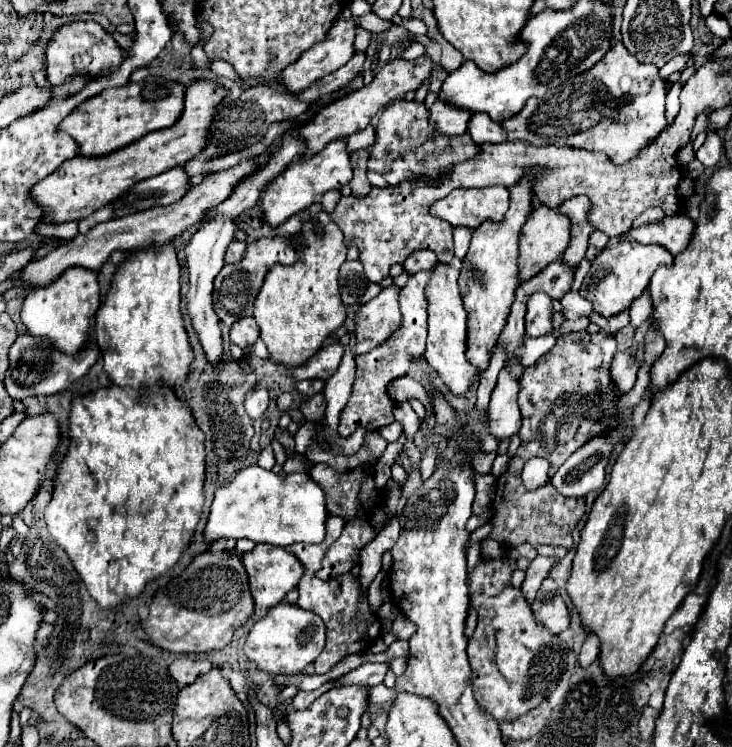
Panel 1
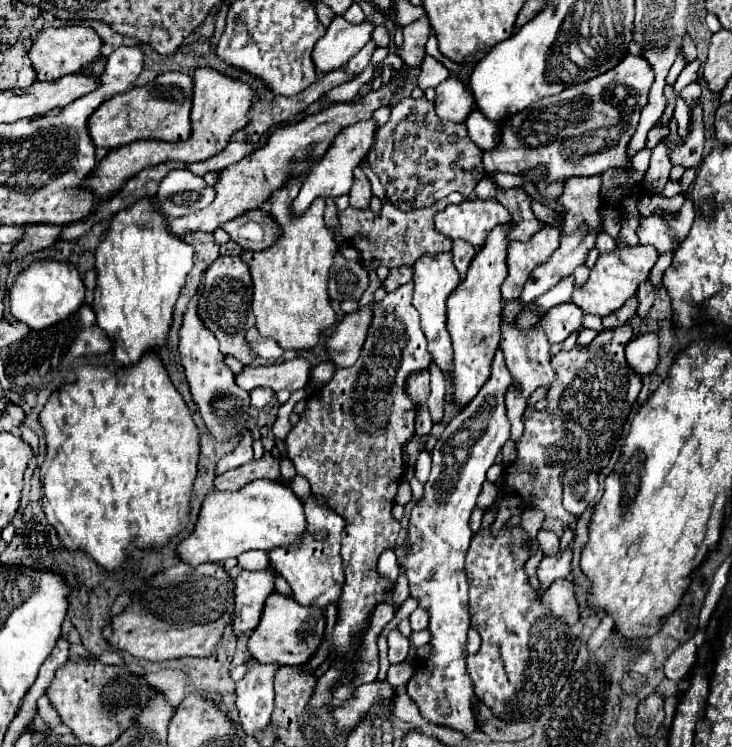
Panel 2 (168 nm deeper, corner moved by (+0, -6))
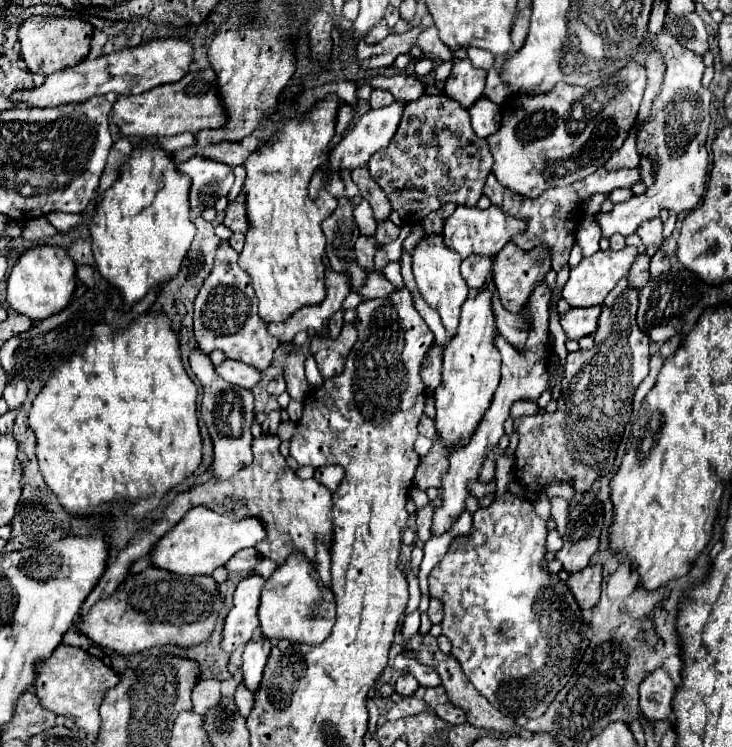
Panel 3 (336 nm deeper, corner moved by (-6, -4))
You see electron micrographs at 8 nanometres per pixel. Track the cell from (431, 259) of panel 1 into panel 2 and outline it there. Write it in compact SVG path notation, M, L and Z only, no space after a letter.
M400 266L400 268L390 270L390 276L386 278L386 282L384 282L382 286L384 286L388 292L392 292L392 290L400 288L402 284L412 282L412 278L414 278L414 274L412 274L412 266Z

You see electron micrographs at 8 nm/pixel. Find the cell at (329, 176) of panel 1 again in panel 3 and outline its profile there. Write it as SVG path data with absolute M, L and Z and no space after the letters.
M392 102L390 106L384 106L384 108L378 108L378 110L368 110L368 112L356 122L356 126L354 126L354 128L336 144L336 148L330 152L330 156L328 156L328 168L330 168L328 180L326 180L320 172L314 174L314 178L312 178L312 182L310 182L310 188L308 188L310 194L316 196L318 190L320 190L320 184L322 184L322 188L326 188L328 192L332 192L332 196L342 198L342 196L344 196L344 184L342 184L342 180L340 180L340 176L338 176L338 168L350 168L350 170L352 170L352 168L364 166L374 152L378 152L380 148L386 148L386 146L390 144L390 140L392 140L396 128L398 128L398 124L400 124L404 106L406 106L404 102Z

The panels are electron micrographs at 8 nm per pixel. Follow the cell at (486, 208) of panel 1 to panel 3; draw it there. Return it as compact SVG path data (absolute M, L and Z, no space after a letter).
M458 206L456 212L446 218L444 222L444 242L448 244L448 248L452 248L454 252L460 254L460 258L468 258L472 254L480 254L480 256L494 256L500 252L500 248L504 244L508 244L512 240L514 234L520 234L526 230L526 222L506 216L500 208L490 206L488 210L478 210L478 208L468 208L468 206Z

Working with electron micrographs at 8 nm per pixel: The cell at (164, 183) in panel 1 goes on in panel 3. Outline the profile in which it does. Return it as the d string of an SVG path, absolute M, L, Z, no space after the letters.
M192 156L180 162L180 170L192 178L190 208L210 208L222 196L226 196L234 184L232 168L224 162L208 160L204 156Z

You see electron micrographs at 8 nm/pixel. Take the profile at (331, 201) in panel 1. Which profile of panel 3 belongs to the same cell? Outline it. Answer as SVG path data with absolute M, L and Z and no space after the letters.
M340 198L338 208L322 222L322 230L326 236L326 256L330 268L336 272L348 272L352 288L358 288L366 280L366 272L354 260L354 242L360 232L354 222L354 206L350 198Z

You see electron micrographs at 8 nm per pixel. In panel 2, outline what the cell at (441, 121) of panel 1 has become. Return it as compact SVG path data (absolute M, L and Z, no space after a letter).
M448 78L436 86L434 106L436 106L438 118L462 124L468 118L468 114L472 112L474 100L462 82Z

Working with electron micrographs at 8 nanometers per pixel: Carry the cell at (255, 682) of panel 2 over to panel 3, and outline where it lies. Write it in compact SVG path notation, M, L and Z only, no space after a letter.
M260 636L258 640L250 640L244 648L242 674L244 674L244 680L246 680L246 688L250 692L254 692L258 688L260 680L262 680L262 670L268 662L270 648L272 648L272 642L264 640L264 636Z

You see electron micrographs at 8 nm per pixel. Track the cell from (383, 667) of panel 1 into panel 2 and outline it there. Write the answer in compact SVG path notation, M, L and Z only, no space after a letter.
M402 662L402 664L390 664L388 668L388 674L386 674L386 682L396 688L396 686L402 686L410 680L414 672L414 664L408 664L408 662Z

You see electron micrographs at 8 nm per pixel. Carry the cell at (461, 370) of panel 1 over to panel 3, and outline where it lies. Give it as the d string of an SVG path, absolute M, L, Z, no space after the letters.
M424 236L416 244L414 254L412 254L412 272L416 278L418 290L424 296L424 300L428 302L428 306L440 314L446 332L450 332L452 336L456 334L456 328L458 328L460 308L470 294L470 288L468 288L468 284L464 284L462 274L460 274L460 262L462 262L460 256L444 244L442 236Z

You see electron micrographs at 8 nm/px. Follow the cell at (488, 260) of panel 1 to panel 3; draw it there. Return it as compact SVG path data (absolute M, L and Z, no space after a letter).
M484 288L464 302L456 336L444 348L444 374L440 386L434 390L434 426L446 450L464 446L470 440L500 382L500 354L492 344L492 338L498 336L498 332L490 300L492 292L490 288Z

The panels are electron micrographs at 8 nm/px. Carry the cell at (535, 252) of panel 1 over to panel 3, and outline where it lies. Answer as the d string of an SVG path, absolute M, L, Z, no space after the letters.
M508 242L494 260L492 266L492 284L498 290L500 302L508 312L520 312L524 308L524 304L528 302L528 296L532 292L532 288L544 280L544 274L550 270L550 262L548 262L548 252L544 246L538 246L530 252L520 250L514 242Z

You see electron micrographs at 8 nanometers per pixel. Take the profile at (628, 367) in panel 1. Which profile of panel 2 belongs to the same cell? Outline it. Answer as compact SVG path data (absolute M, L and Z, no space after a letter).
M644 334L634 338L626 346L626 360L628 366L638 374L638 376L648 376L656 364L658 364L658 336L656 334Z

